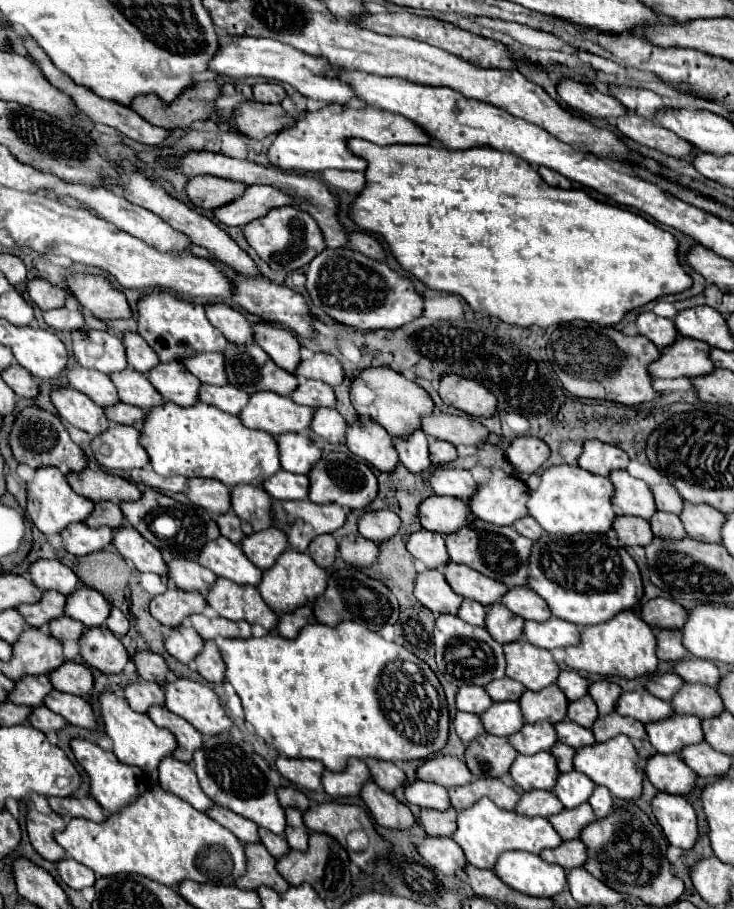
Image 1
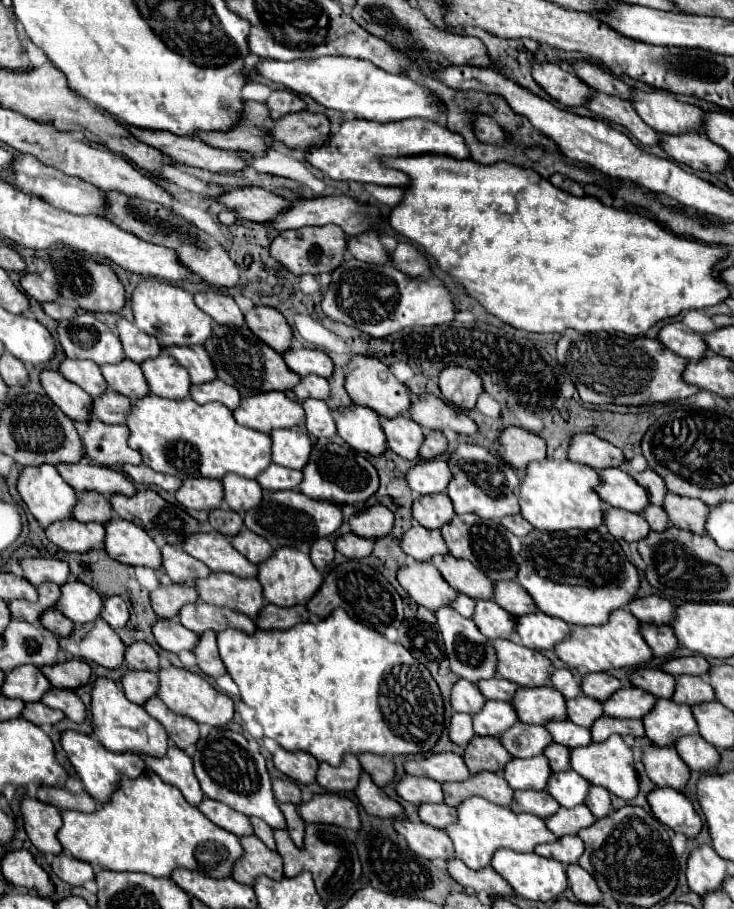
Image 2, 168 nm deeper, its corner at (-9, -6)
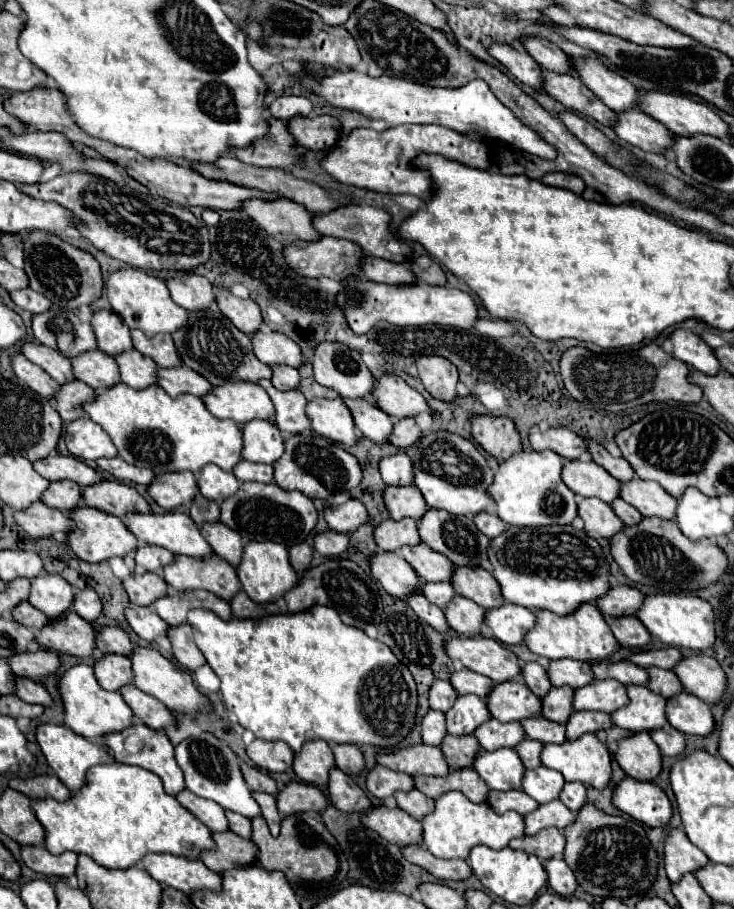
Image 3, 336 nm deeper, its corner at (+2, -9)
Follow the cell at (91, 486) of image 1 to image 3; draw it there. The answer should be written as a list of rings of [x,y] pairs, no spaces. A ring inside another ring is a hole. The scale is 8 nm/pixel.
[[[60,454],[48,456],[44,460],[34,462],[34,470],[50,482],[72,480],[72,482],[80,484],[82,488],[102,482],[102,476],[98,470],[90,468],[88,464],[84,464],[72,456],[60,456]]]

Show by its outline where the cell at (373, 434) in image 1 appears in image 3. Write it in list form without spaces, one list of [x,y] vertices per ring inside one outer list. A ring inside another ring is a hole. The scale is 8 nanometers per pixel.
[[[316,398],[308,402],[308,416],[312,420],[312,430],[322,434],[324,438],[330,438],[332,442],[354,446],[360,440],[354,418],[340,398]]]

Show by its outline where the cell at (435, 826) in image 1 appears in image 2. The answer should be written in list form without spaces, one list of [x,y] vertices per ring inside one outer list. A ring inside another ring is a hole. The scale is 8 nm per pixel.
[[[423,803],[423,805],[419,805],[419,817],[427,825],[445,829],[449,823],[455,821],[457,809],[445,805],[445,803]]]

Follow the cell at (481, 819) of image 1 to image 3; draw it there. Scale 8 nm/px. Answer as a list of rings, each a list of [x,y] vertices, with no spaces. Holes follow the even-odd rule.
[[[446,792],[442,798],[436,800],[436,808],[422,820],[424,828],[424,848],[430,850],[434,856],[452,860],[470,856],[470,850],[478,844],[486,844],[494,850],[502,850],[508,846],[510,840],[522,838],[524,834],[524,818],[516,812],[496,814],[486,802],[474,804],[462,792]]]

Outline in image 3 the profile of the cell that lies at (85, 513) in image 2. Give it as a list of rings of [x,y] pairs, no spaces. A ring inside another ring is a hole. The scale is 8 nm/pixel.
[[[70,480],[52,482],[48,492],[44,492],[42,502],[50,508],[56,508],[56,510],[62,510],[62,512],[72,512],[82,502],[82,490],[76,482],[70,482]]]

